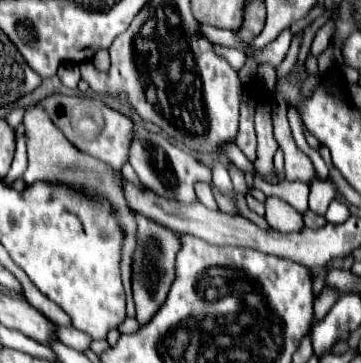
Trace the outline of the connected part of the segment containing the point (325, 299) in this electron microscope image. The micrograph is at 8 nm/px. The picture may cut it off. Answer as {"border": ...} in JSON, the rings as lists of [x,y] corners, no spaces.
{"border":[[[325,287],[325,289],[321,291],[321,295],[315,299],[315,319],[311,321],[311,327],[317,325],[317,323],[327,315],[329,307],[333,307],[333,303],[337,301],[337,297],[339,297],[339,291],[335,291],[335,289],[331,289],[331,287]]]}

